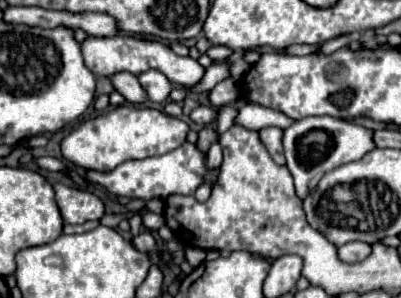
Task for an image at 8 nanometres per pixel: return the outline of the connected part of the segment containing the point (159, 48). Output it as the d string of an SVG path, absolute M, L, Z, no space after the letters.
M112 36L112 38L86 38L82 44L82 54L86 66L96 74L96 76L112 76L116 72L130 72L130 74L142 74L150 68L160 70L172 84L180 84L186 88L196 86L206 68L198 64L198 60L190 56L178 56L174 54L166 44L158 40L146 40L146 38L136 38L136 36Z

